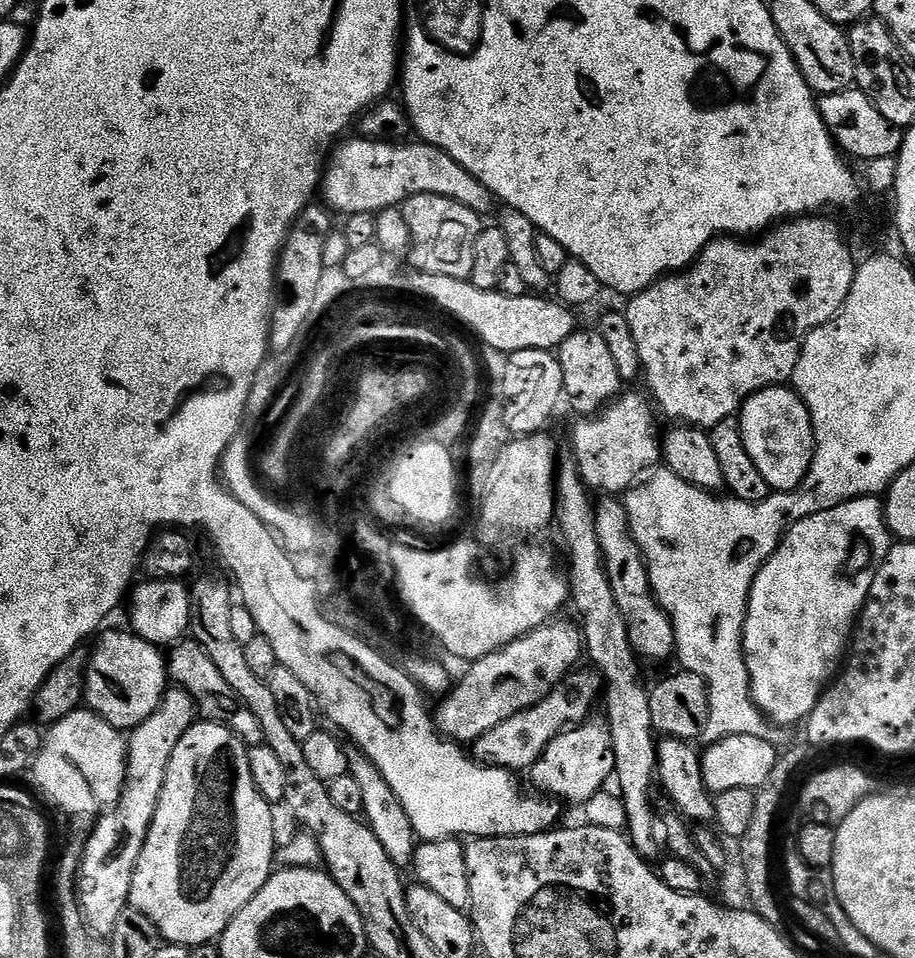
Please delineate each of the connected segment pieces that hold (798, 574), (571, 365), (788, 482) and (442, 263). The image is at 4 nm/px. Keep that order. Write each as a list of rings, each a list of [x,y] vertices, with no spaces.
[[[859,496],[853,500],[842,502],[830,510],[810,514],[810,518],[802,518],[797,524],[791,525],[788,531],[784,533],[784,538],[774,550],[772,557],[760,567],[760,572],[752,583],[750,598],[748,599],[748,613],[744,619],[744,658],[748,671],[748,681],[752,687],[752,701],[773,724],[791,726],[790,724],[796,724],[799,720],[800,723],[807,721],[809,714],[814,710],[814,706],[824,695],[826,685],[841,671],[842,661],[849,651],[850,641],[858,624],[858,617],[864,611],[864,603],[868,601],[870,586],[874,582],[874,574],[880,568],[880,563],[886,558],[886,554],[891,550],[893,543],[894,537],[888,531],[883,503],[874,496]]]
[[[599,330],[572,332],[570,338],[566,338],[566,342],[560,344],[558,359],[564,379],[563,395],[572,403],[574,411],[581,412],[581,417],[587,418],[599,412],[601,408],[607,408],[621,395],[622,381],[618,374],[618,366],[614,366],[614,357],[610,354]]]
[[[788,386],[764,388],[745,402],[738,413],[738,419],[742,426],[742,442],[746,442],[746,451],[750,458],[754,458],[754,466],[758,466],[762,478],[766,478],[766,482],[775,491],[793,492],[806,478],[812,465],[812,454],[816,450],[812,419],[800,395]]]
[[[418,194],[402,205],[406,218],[406,226],[410,226],[412,246],[406,253],[415,271],[468,280],[470,270],[474,270],[474,242],[478,242],[478,234],[482,231],[482,217],[462,206],[462,202],[454,202],[438,194]]]

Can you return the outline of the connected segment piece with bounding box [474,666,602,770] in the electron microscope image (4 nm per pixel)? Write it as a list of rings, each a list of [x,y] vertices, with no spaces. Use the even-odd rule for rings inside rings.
[[[591,667],[583,668],[569,672],[568,677],[551,694],[542,698],[542,702],[538,702],[530,710],[522,714],[514,714],[514,718],[506,718],[502,726],[494,726],[494,730],[482,734],[474,742],[475,759],[482,764],[490,764],[497,768],[531,769],[537,758],[546,750],[546,746],[559,732],[563,732],[573,724],[581,724],[583,720],[593,715],[592,707],[595,706],[596,700],[598,704],[598,697],[602,692],[602,676]]]

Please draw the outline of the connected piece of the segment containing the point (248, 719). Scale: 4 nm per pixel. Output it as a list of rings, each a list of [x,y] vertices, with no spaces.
[[[181,642],[175,645],[167,653],[166,663],[171,683],[177,688],[185,688],[196,699],[197,713],[205,721],[226,725],[239,740],[243,740],[249,746],[264,743],[262,726],[258,722],[258,718],[254,718],[254,714],[245,704],[232,695],[226,678],[222,678],[218,666],[214,666],[214,662],[210,662],[210,654],[206,654],[206,650],[202,650],[200,644]]]

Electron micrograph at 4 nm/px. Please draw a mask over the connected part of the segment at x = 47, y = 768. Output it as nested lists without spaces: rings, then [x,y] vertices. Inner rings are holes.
[[[77,710],[47,729],[44,745],[36,755],[36,763],[30,769],[36,775],[36,784],[69,817],[87,812],[103,813],[116,805],[124,792],[124,779],[128,773],[128,741],[121,729],[110,726],[91,710]]]

